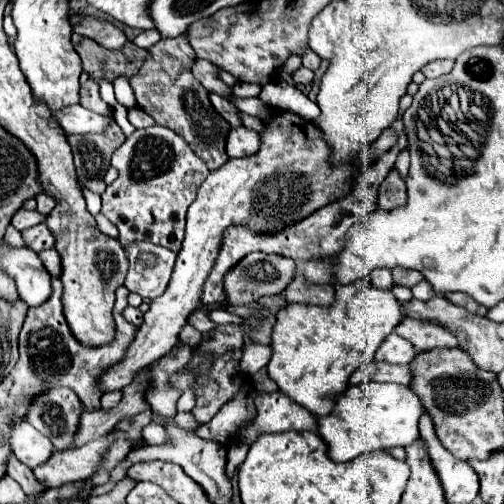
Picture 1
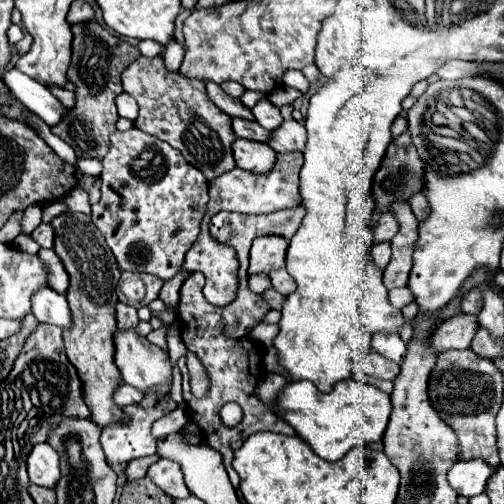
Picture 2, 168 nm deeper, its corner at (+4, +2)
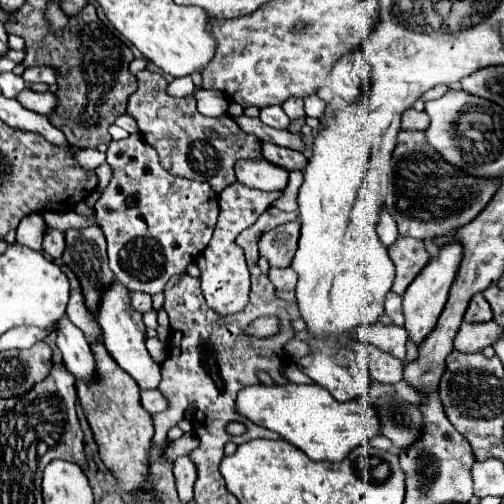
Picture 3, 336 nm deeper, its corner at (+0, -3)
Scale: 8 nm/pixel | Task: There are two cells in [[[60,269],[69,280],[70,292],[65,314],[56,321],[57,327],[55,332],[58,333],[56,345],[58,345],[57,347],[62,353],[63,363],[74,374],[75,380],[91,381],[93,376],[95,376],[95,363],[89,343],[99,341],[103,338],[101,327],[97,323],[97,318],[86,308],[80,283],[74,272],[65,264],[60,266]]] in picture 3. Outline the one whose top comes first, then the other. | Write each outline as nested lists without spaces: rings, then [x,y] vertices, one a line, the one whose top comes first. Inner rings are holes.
[[[65,264],[60,266],[60,269],[66,275],[70,285],[69,301],[65,315],[76,327],[81,329],[89,343],[101,340],[103,338],[101,327],[97,323],[97,318],[86,308],[84,296],[82,296],[82,290],[76,275]]]
[[[65,314],[56,324],[56,345],[62,353],[63,363],[74,374],[75,380],[91,381],[95,376],[95,363],[84,333]]]

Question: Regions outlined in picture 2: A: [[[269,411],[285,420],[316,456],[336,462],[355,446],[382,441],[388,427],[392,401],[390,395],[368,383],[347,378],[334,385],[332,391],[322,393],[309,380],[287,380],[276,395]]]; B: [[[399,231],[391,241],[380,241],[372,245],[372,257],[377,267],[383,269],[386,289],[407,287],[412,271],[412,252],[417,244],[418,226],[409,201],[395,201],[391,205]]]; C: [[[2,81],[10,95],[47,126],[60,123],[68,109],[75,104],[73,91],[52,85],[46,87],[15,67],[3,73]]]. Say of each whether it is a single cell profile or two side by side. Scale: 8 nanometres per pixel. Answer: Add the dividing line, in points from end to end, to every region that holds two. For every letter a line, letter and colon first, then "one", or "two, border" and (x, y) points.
A: one
B: two, border (391, 241), (390, 256), (384, 269)
C: two, border (48, 86), (49, 91), (67, 109)

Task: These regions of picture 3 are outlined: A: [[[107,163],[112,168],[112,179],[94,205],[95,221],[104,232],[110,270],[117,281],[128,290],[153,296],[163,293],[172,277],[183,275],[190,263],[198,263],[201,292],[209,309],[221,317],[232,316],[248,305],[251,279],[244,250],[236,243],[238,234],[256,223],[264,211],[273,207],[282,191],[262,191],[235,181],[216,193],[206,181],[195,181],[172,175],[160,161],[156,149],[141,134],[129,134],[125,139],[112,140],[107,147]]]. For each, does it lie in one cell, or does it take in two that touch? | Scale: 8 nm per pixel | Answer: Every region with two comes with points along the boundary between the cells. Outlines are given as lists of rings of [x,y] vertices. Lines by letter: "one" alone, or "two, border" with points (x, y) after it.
A: two, border (219, 193), (217, 197), (218, 215), (211, 239), (196, 258), (196, 261)

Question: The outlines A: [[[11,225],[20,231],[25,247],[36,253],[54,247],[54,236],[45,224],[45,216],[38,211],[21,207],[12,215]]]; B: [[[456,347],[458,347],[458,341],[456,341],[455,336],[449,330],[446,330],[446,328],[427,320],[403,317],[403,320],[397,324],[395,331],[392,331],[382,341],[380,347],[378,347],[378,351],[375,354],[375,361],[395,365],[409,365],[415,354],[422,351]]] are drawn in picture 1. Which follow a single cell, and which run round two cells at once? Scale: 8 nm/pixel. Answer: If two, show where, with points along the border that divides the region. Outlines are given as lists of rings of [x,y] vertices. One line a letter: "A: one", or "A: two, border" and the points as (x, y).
A: two, border (44, 221), (32, 225), (20, 231)
B: two, border (394, 332), (404, 337), (417, 352)

